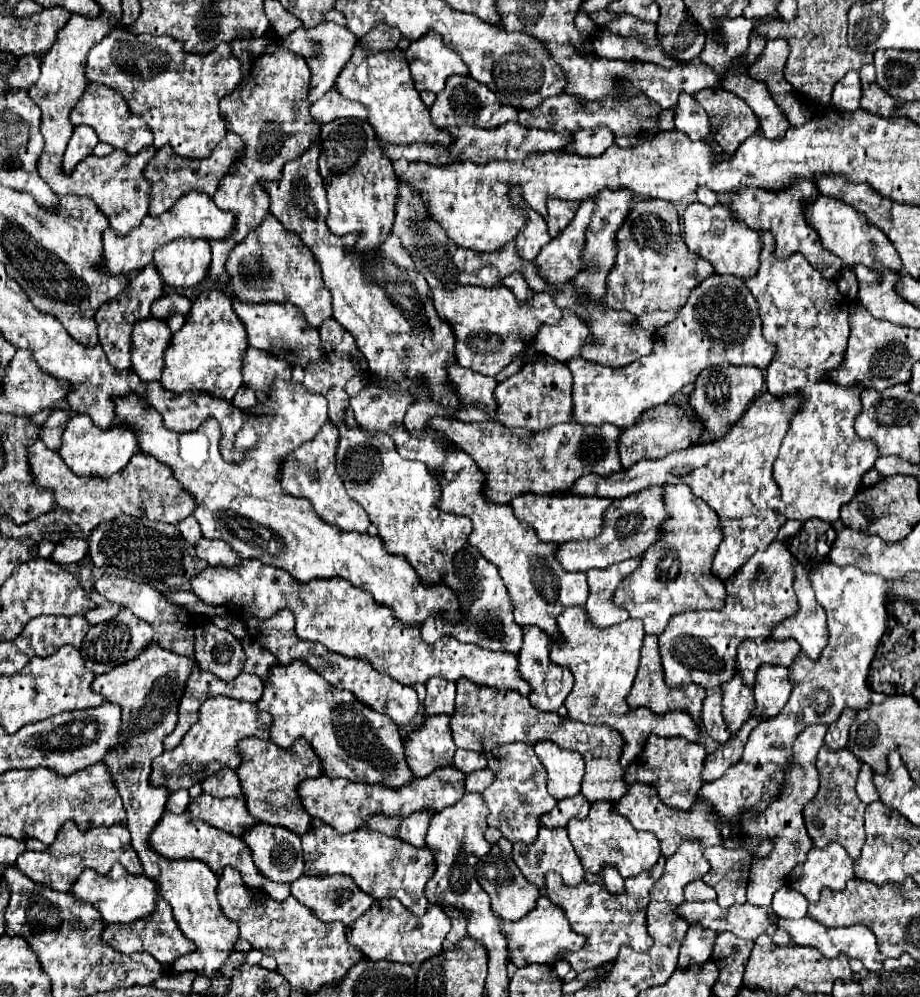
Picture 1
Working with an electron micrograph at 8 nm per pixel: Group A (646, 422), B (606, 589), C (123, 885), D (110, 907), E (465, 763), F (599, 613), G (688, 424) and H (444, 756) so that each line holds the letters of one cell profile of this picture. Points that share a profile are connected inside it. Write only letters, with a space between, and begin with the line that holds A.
A G
B F
C D
E
H

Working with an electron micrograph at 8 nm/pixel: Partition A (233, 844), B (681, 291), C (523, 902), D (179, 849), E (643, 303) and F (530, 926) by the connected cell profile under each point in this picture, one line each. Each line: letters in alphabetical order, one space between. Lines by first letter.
A D
B E
C
F

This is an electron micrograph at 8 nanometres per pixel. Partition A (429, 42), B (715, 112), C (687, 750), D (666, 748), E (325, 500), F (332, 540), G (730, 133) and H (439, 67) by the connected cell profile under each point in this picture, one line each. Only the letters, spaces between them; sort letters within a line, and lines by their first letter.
A H
B G
C D
E
F

